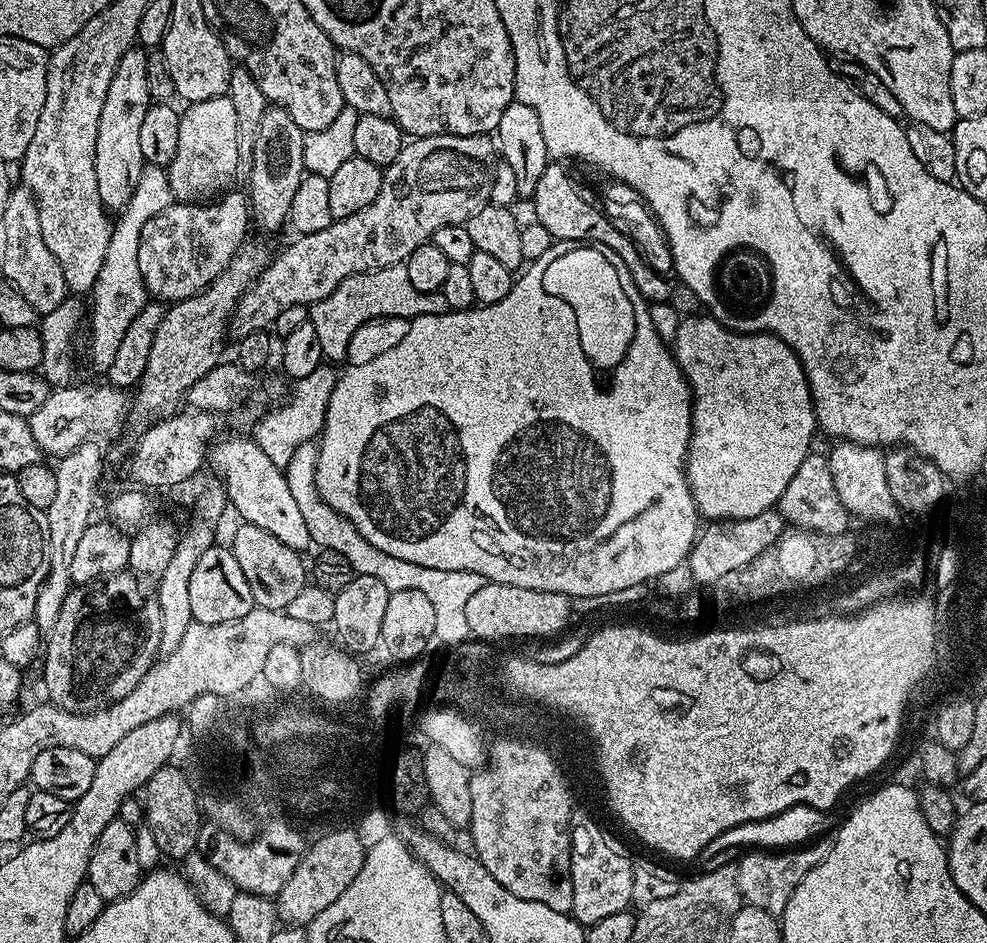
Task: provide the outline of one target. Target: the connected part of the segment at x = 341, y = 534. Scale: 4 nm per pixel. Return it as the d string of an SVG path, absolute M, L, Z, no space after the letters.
M307 442L294 451L289 464L285 469L287 486L298 510L306 523L313 545L319 549L332 549L345 555L353 571L357 575L377 578L388 590L393 593L398 590L416 589L425 594L431 602L435 612L433 639L448 646L455 646L471 635L465 616L466 602L475 591L480 590L488 581L480 574L472 571L437 570L417 563L403 561L391 557L376 546L372 546L349 520L337 513L317 492L316 462L318 448L315 443Z

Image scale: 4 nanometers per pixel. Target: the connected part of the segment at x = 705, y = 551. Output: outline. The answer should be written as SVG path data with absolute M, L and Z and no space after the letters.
M779 511L754 514L754 518L741 520L714 520L707 525L708 529L697 535L696 543L686 557L688 572L703 586L711 586L722 574L730 574L730 570L738 570L738 566L746 566L746 562L754 562L762 550L766 550L780 538L786 530L786 521Z

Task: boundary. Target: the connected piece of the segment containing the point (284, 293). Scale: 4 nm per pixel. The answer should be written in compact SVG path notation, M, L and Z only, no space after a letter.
M421 136L409 139L398 158L383 169L382 190L378 190L378 198L374 198L370 206L358 210L358 214L350 214L350 218L333 220L324 230L297 235L293 244L286 245L277 256L275 253L269 259L259 276L238 298L232 317L228 319L227 339L235 342L246 338L246 334L271 329L278 314L289 306L317 304L332 294L346 278L391 264L404 264L408 255L418 250L418 246L429 243L442 226L467 225L470 217L489 203L492 172L497 163L498 148L488 136Z

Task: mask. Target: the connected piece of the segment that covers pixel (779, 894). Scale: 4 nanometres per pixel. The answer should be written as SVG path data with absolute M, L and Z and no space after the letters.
M816 838L803 846L792 846L787 850L748 850L735 865L740 895L747 903L753 904L773 914L783 913L786 902L790 902L790 894L822 862L828 857L829 841Z

